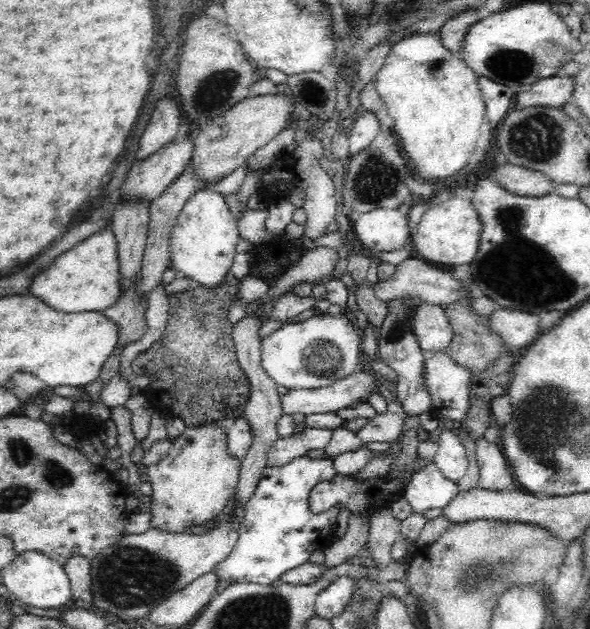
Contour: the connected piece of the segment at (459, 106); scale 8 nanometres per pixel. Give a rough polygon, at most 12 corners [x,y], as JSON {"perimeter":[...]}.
{"perimeter":[[435,34],[391,46],[375,78],[408,168],[453,177],[485,101]]}

